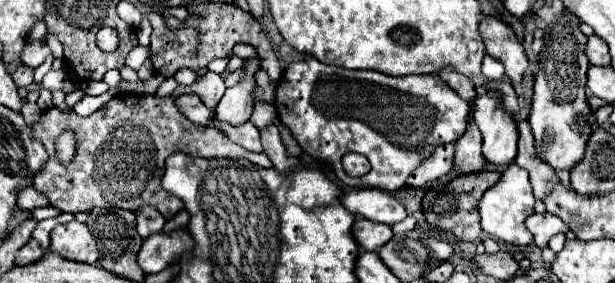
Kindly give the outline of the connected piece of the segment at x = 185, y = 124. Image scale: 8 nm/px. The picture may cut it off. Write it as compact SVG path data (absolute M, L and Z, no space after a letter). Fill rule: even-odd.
M123 93L117 95L115 99L111 99L105 107L97 109L93 115L89 117L79 117L77 113L69 111L63 113L59 109L47 109L41 113L39 121L35 125L31 125L33 135L47 147L49 159L43 165L43 169L39 171L39 175L35 175L33 187L47 195L47 199L51 199L51 205L61 209L61 211L69 211L69 213L79 213L79 211L93 211L95 207L103 207L103 209L127 209L137 213L141 207L151 205L155 207L167 221L183 209L183 201L171 193L167 193L161 187L161 177L165 173L165 159L171 153L185 153L185 155L195 155L195 157L205 157L205 159L247 159L253 165L261 165L261 167L271 167L271 161L267 161L265 153L251 153L243 147L239 147L237 143L231 143L219 129L215 127L199 127L193 125L189 119L185 119L181 115L181 111L175 105L175 97L165 97L159 99L155 95L133 95L133 93ZM65 131L73 131L75 133L75 157L69 165L61 165L57 161L57 149L55 149L55 141L61 133Z

